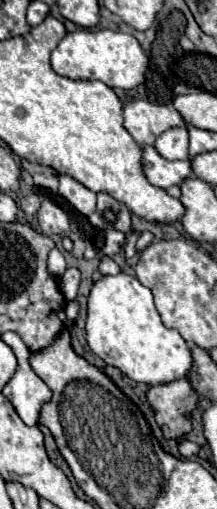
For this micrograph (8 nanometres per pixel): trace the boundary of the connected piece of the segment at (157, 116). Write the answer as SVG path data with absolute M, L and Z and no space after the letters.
M138 98L124 102L122 116L124 116L124 128L140 146L154 144L156 136L168 128L186 126L182 116L172 106L152 104L148 100Z

